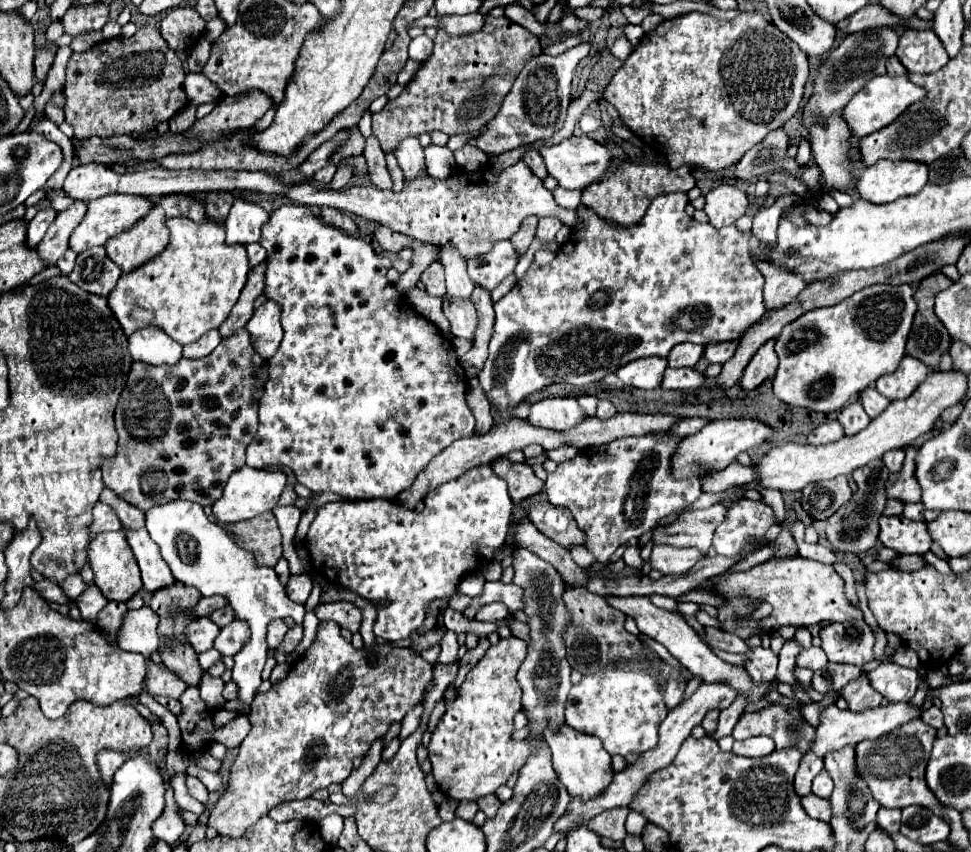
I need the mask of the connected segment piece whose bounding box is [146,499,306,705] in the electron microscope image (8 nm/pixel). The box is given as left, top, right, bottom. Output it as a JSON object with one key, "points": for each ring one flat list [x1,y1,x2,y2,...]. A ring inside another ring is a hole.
{"points":[[176,499,172,503,152,507,152,511,146,511,146,529,152,541,160,547,160,553,176,581,196,587,204,597,216,593,224,595,228,605,234,609,236,619,248,621,250,641,234,655,232,681,238,685,238,701,242,705,250,705,262,683,262,667,266,663,266,625,280,617,294,617,296,623,303,623,304,605,292,603,286,597,278,573,272,567,256,567,254,555,242,551,220,525,208,519,204,507,198,503]]}

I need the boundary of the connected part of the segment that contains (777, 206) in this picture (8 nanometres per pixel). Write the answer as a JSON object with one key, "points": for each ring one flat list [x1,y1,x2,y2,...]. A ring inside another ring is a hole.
{"points":[[780,195,776,197,774,205,768,209,762,209,756,213,754,217,754,225,752,225,752,235,766,247,774,247,776,245,776,229,778,229,778,221,780,215,786,207,794,205,796,197,794,195]]}

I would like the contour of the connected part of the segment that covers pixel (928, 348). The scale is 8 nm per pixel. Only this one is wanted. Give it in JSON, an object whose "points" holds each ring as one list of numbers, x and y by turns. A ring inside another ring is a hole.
{"points":[[934,273,920,281,916,289,918,311,914,317,914,327,908,335,906,353,914,359,920,359,930,369,936,369,940,357,950,349,950,335,934,313,934,297,950,285,952,279,942,273]]}

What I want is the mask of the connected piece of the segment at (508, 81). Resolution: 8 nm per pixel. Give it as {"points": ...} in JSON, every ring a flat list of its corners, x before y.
{"points":[[486,15,484,27,466,37,450,37,446,31,438,31,434,53,422,63,414,81,382,111,372,113,372,133,384,151,392,151,404,135,418,137,434,129,446,135,480,131,498,113,516,75,540,51,540,39,506,17]]}

